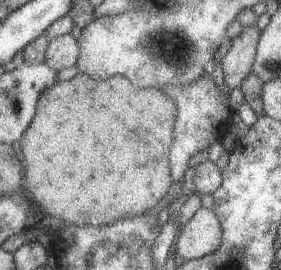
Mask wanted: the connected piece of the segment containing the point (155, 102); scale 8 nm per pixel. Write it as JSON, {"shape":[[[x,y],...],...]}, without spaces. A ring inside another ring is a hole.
{"shape":[[[78,72],[69,80],[56,81],[51,88],[45,89],[39,95],[33,118],[19,140],[23,155],[22,165],[25,165],[23,192],[39,206],[44,215],[56,216],[57,219],[78,227],[110,225],[119,219],[142,215],[145,211],[156,206],[172,183],[169,175],[168,154],[174,137],[175,115],[176,106],[173,104],[173,100],[169,100],[161,90],[157,90],[157,88],[133,88],[123,76],[111,76],[107,80],[93,80],[86,74]]]}

